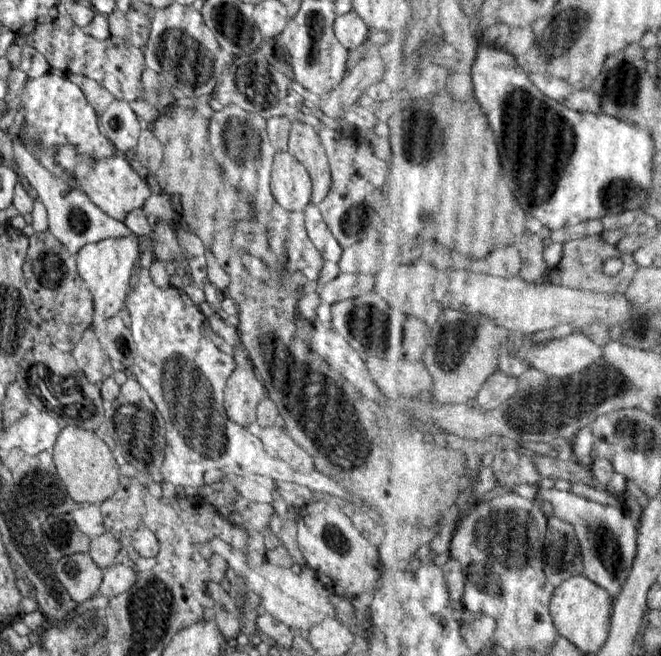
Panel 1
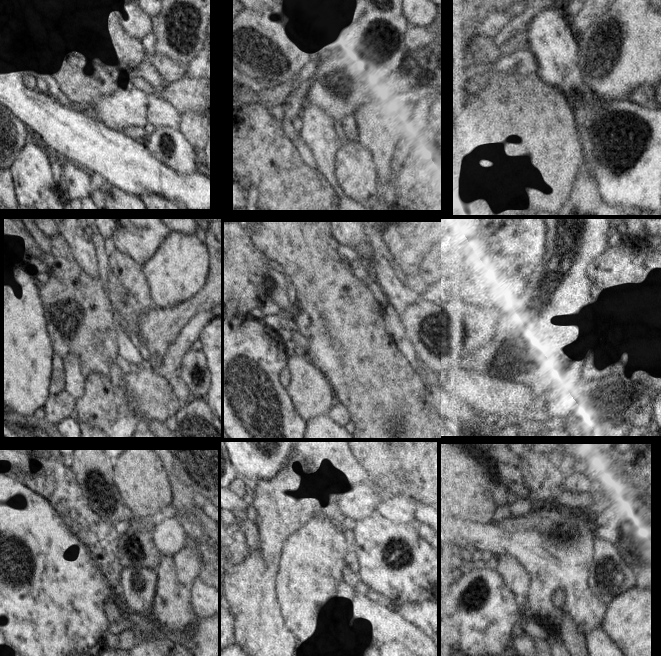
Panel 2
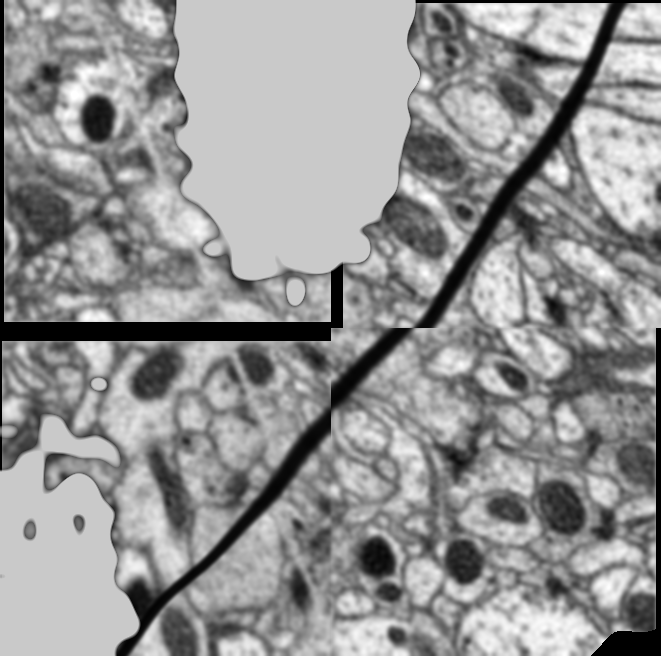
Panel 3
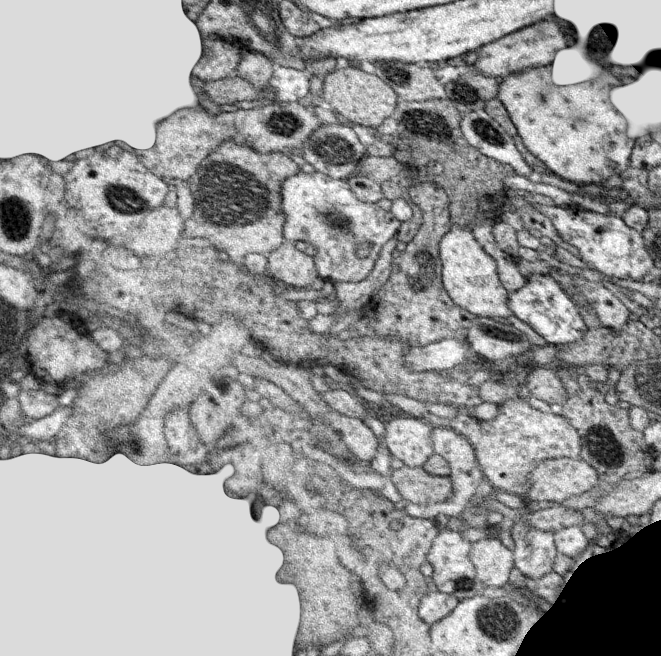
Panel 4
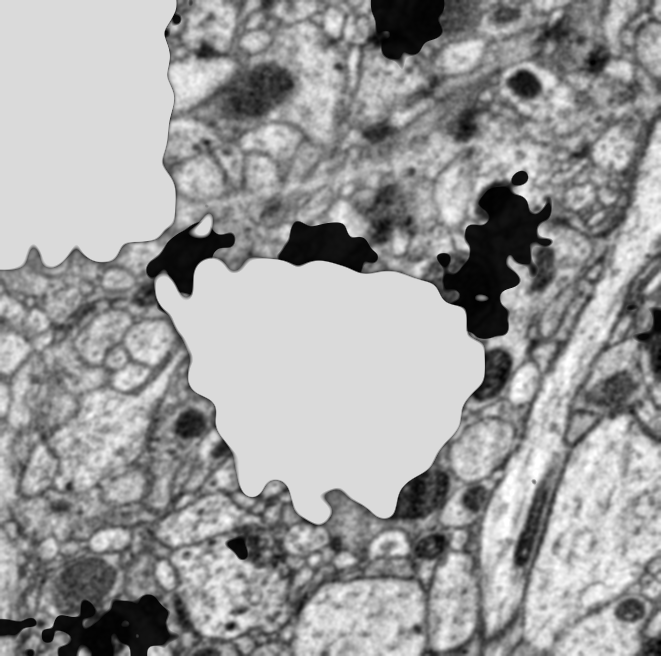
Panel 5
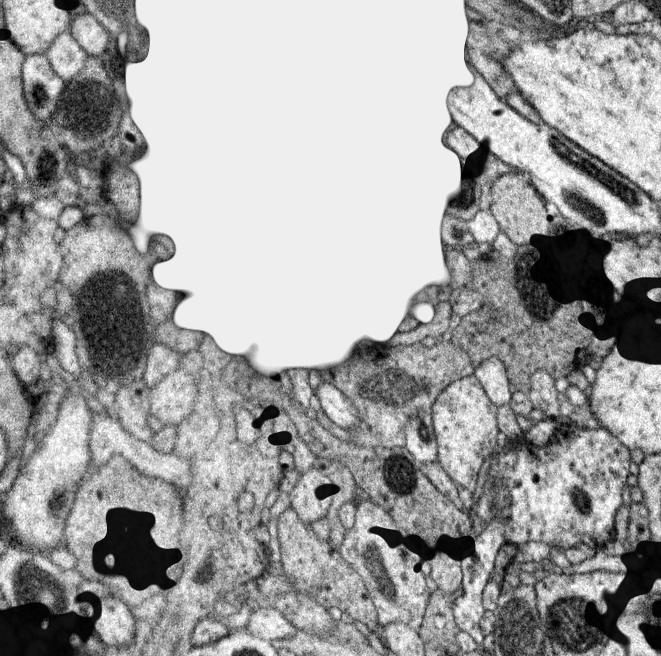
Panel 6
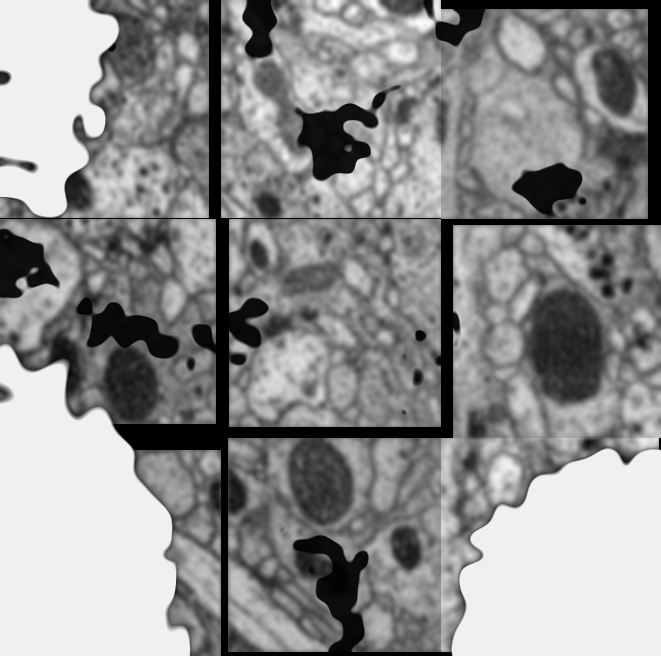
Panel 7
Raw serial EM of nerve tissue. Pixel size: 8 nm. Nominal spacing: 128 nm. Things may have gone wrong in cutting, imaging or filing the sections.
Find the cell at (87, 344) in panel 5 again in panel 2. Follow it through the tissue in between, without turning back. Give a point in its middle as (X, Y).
(377, 132)

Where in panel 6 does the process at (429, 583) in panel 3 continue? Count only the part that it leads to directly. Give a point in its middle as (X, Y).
(267, 623)

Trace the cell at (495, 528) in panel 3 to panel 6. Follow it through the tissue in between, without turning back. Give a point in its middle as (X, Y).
(407, 647)

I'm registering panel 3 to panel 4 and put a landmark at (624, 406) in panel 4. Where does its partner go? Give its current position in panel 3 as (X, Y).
(591, 472)

